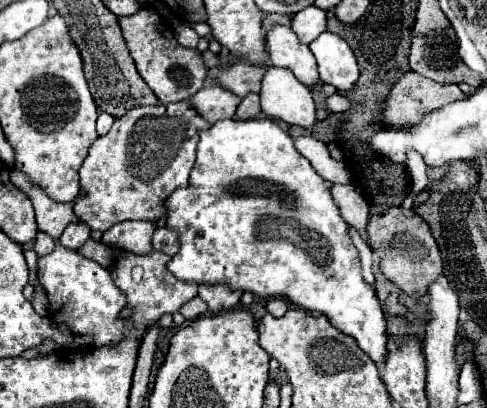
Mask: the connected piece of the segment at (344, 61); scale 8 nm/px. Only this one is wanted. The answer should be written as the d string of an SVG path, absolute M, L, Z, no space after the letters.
M325 31L309 45L309 49L317 59L323 83L331 83L339 91L353 91L359 79L359 67L345 39Z

